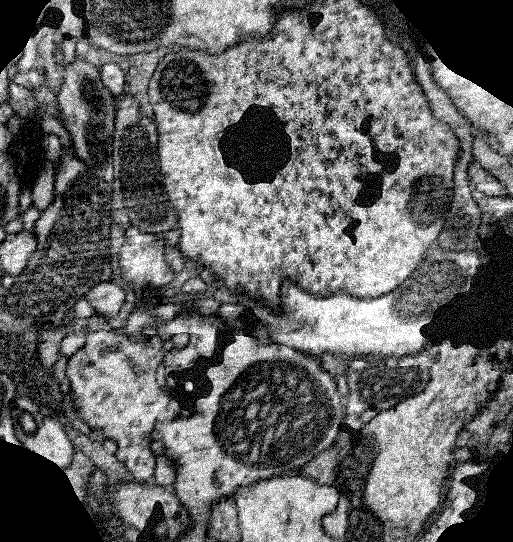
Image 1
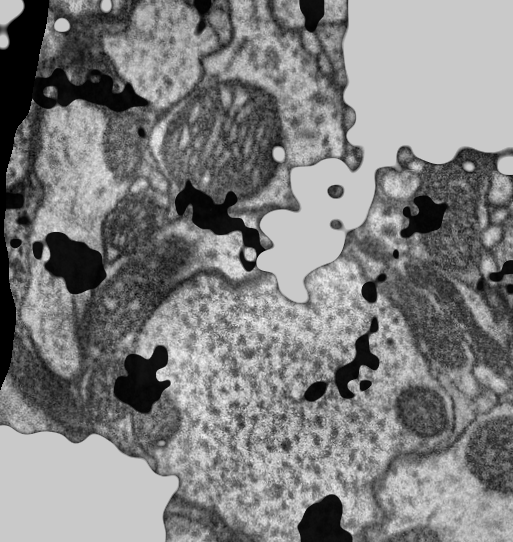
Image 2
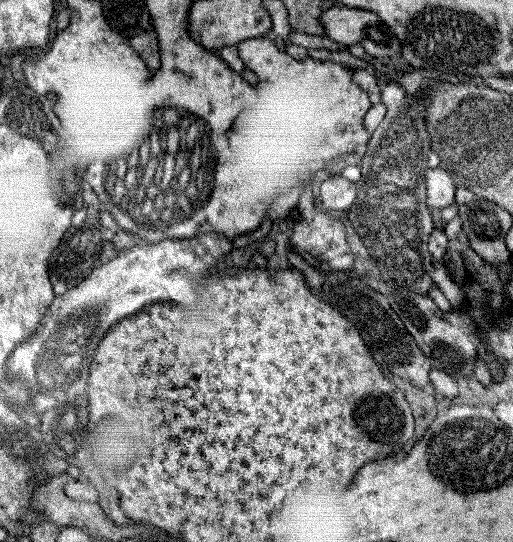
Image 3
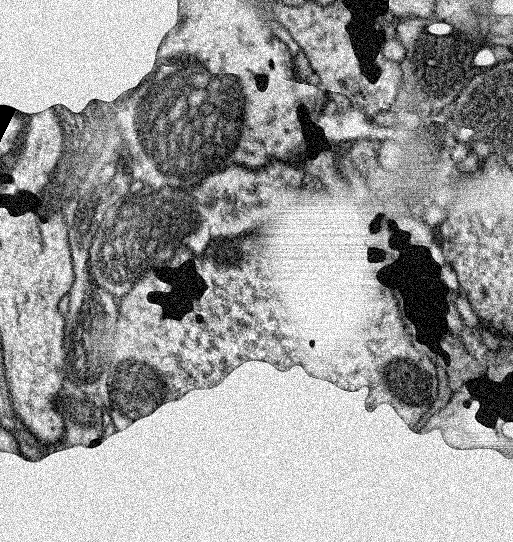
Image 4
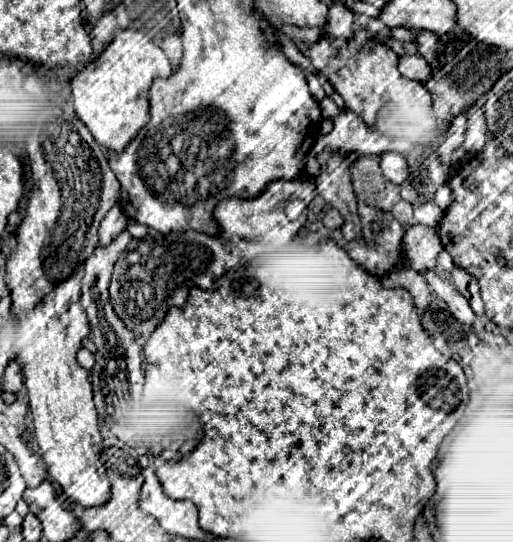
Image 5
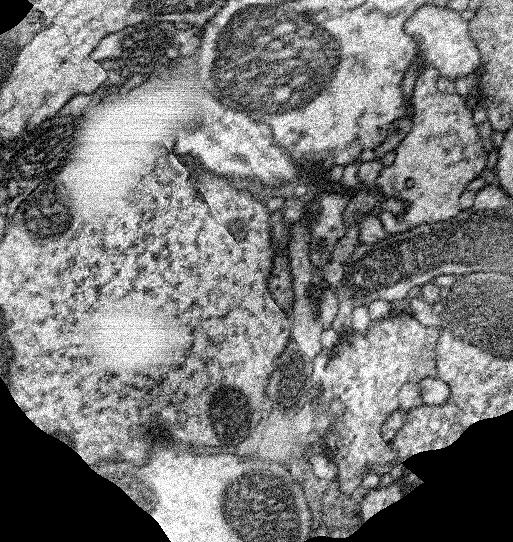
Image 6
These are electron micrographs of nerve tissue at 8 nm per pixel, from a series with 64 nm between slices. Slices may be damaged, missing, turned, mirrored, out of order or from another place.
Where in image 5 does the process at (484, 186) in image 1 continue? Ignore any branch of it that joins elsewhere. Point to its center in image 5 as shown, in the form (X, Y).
(179, 518)

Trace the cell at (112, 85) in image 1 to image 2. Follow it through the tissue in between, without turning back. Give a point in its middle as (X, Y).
(496, 383)

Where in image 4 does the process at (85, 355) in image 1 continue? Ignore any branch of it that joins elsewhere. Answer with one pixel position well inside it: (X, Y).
(345, 44)

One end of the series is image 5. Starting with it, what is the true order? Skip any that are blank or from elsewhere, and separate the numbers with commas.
5, 4, 6, 2, 3, 1

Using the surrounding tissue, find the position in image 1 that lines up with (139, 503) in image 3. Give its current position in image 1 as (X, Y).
(432, 132)

